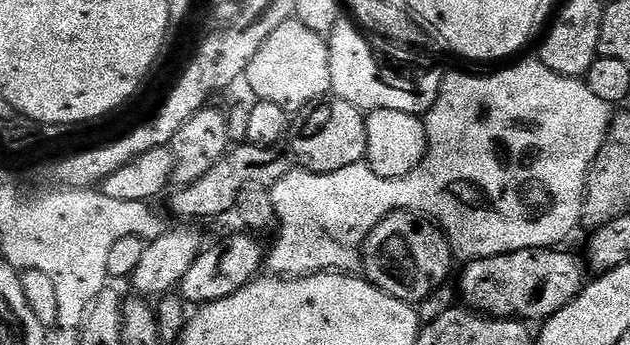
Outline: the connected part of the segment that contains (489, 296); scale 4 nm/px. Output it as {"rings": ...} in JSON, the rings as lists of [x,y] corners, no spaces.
{"rings":[[[538,247],[470,260],[457,282],[457,295],[461,303],[463,299],[462,306],[492,319],[547,320],[577,298],[585,286],[585,267],[580,256],[578,259],[563,250],[567,249]]]}

